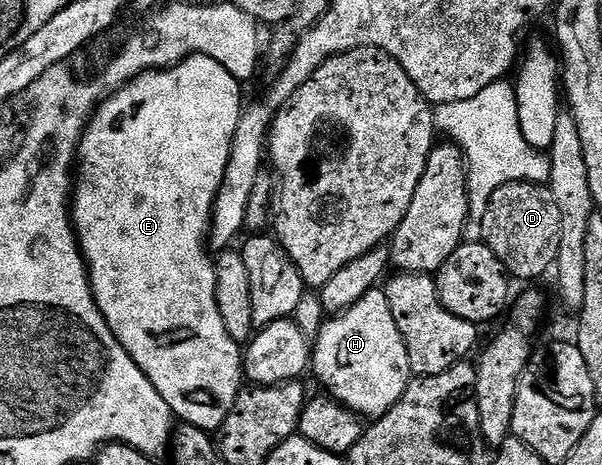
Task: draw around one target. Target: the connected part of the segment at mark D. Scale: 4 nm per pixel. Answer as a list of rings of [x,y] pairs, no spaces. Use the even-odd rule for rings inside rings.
[[[517,180],[516,182],[508,182],[504,186],[500,186],[494,191],[492,198],[488,198],[488,210],[484,210],[481,243],[486,244],[488,250],[492,250],[492,254],[496,254],[496,258],[500,258],[500,262],[506,267],[507,272],[510,273],[515,281],[538,280],[549,268],[551,271],[557,265],[558,255],[560,254],[560,230],[564,230],[564,222],[560,222],[560,205],[556,202],[552,190],[546,184],[533,184],[527,180]]]

